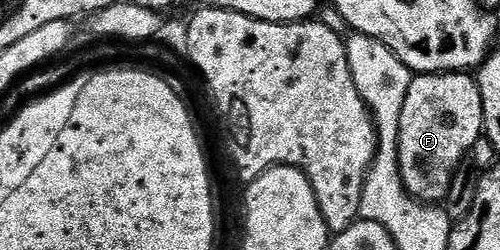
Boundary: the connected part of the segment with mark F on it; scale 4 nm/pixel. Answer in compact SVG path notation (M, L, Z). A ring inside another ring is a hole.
M470 73L421 74L412 77L405 108L401 108L399 163L401 180L414 198L442 203L456 170L468 161L477 140L484 137L483 105L478 81Z

